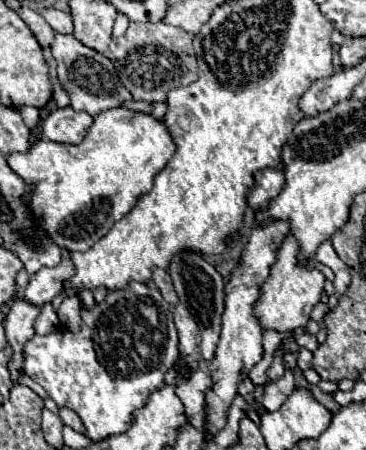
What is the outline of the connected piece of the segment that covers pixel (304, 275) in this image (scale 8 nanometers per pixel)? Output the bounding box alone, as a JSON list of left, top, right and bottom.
[255,236,325,332]

